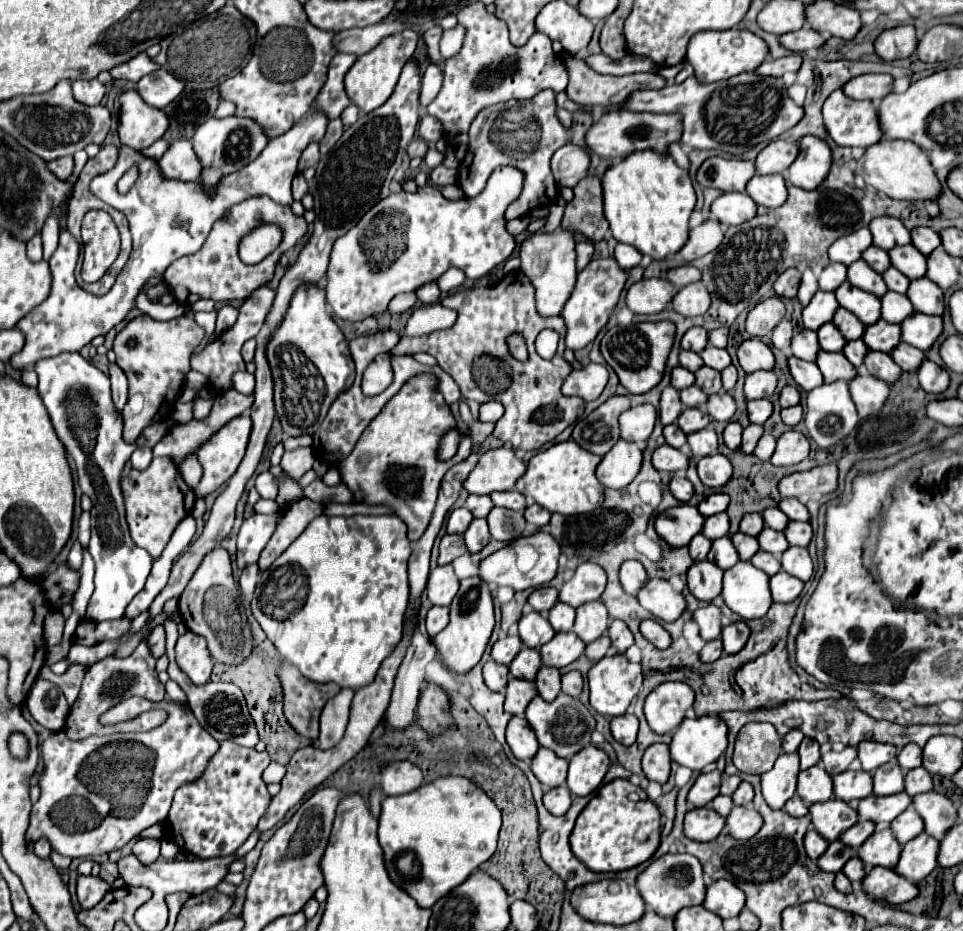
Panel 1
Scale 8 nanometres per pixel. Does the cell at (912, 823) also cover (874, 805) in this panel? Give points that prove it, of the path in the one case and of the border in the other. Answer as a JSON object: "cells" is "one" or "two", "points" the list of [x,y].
{"cells":"two","points":[[891,823],[900,814],[902,814],[902,812],[905,812],[911,805]]}

